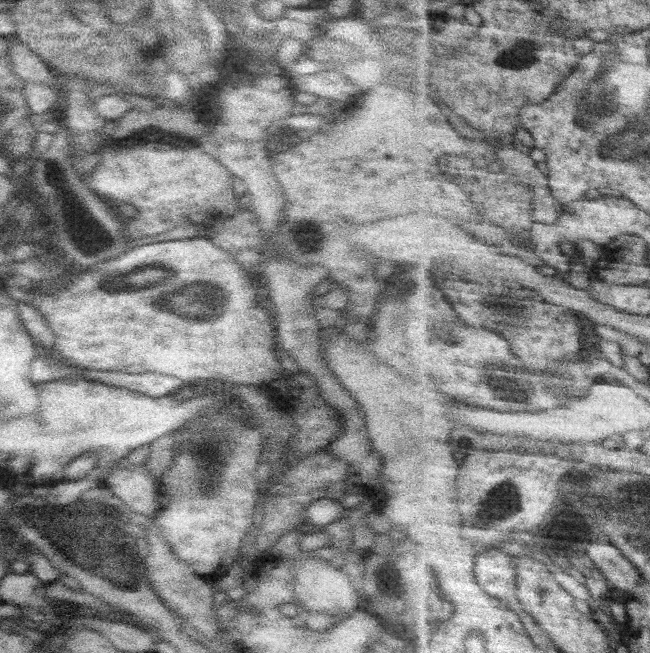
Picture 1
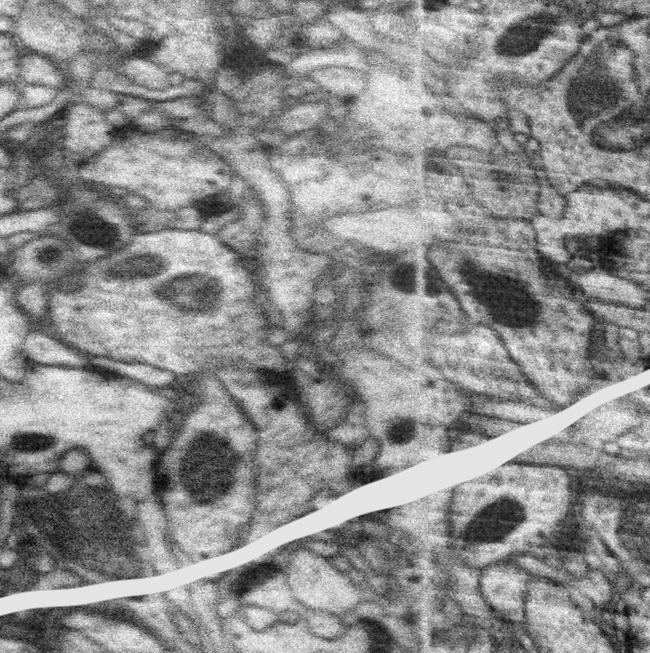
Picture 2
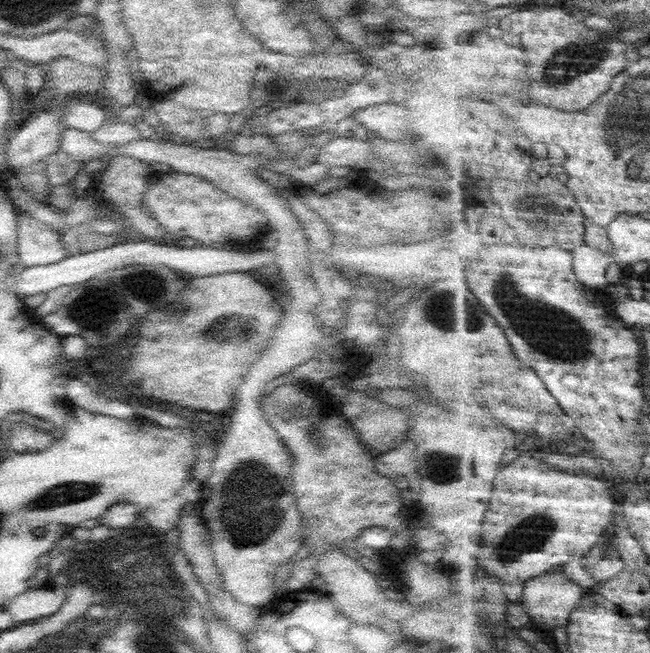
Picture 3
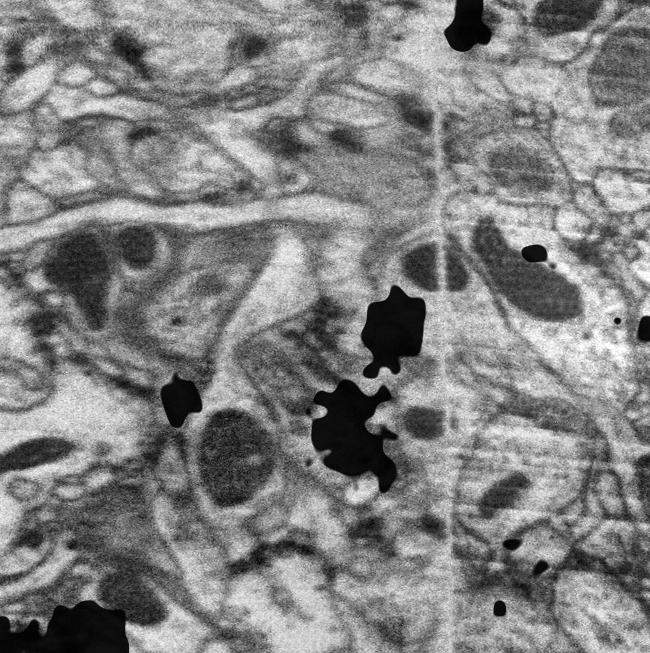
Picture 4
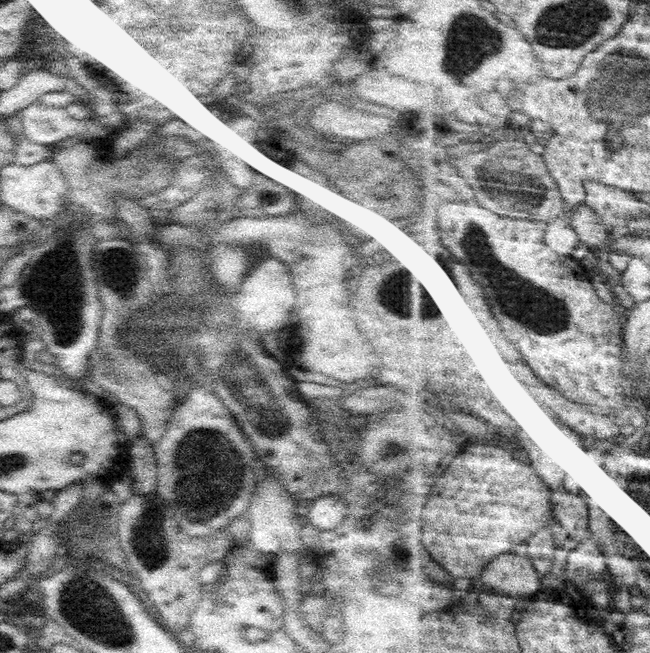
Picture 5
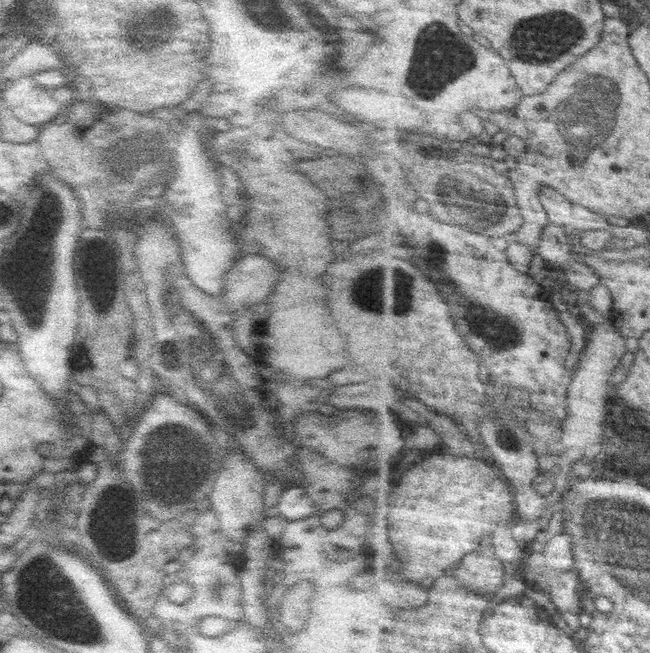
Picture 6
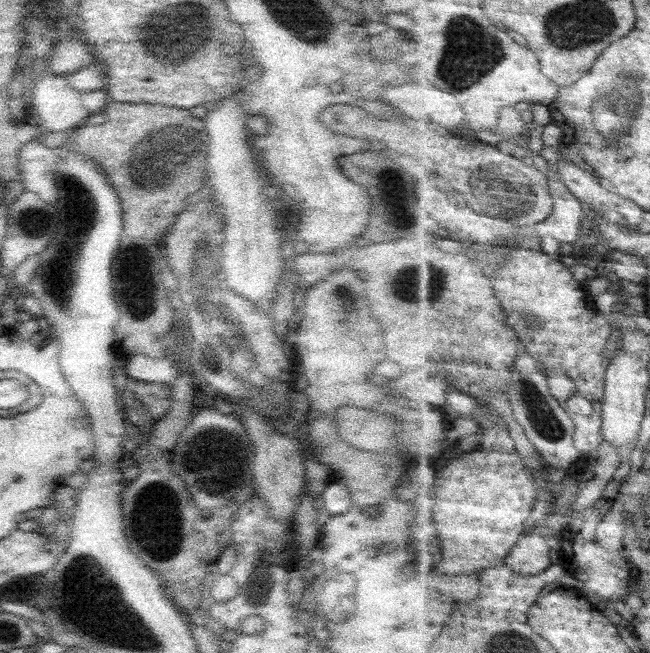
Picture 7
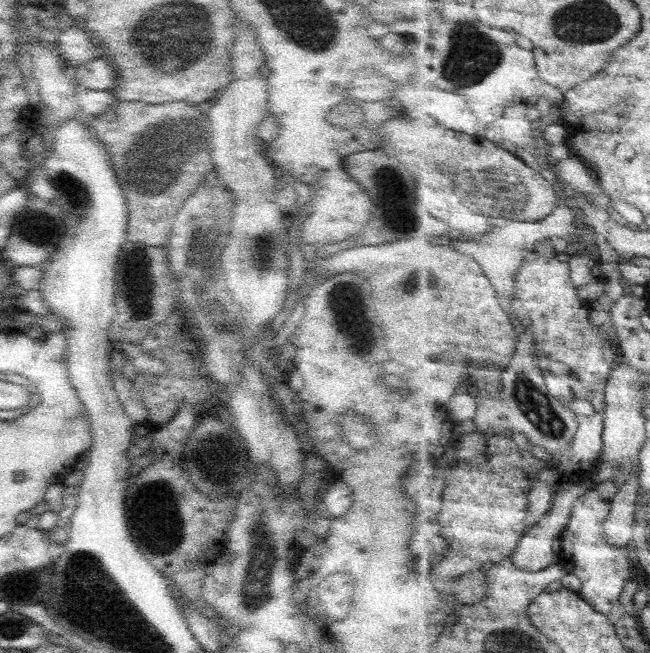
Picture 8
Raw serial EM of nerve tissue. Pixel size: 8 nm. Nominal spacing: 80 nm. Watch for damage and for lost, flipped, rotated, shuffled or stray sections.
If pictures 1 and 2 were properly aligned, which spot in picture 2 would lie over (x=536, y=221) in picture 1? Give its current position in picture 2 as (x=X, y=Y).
(x=533, y=212)

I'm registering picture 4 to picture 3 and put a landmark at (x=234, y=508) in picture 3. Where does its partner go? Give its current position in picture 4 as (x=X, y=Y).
(x=216, y=464)

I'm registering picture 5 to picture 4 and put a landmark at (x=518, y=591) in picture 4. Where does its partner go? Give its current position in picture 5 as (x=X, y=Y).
(x=482, y=621)

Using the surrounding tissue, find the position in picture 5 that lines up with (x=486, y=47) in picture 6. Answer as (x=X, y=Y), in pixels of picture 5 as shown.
(x=519, y=32)

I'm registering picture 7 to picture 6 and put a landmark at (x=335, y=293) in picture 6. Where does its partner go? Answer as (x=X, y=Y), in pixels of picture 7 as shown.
(x=370, y=288)

